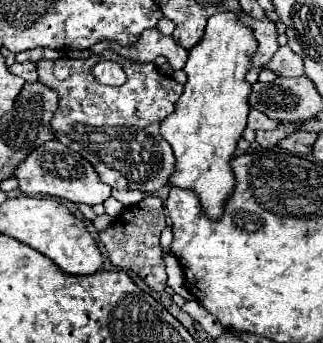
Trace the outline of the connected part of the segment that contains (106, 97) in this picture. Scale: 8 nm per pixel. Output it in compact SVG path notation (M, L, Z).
M103 53L99 57L89 57L89 59L63 57L63 59L55 59L55 61L49 61L49 59L37 61L39 81L43 85L55 89L59 95L59 107L51 119L53 135L57 141L61 141L63 145L75 149L81 157L85 157L95 167L101 181L107 183L109 187L113 187L117 191L155 193L169 183L169 177L175 169L173 149L161 137L159 125L173 111L173 103L181 97L183 85L177 83L173 77L161 75L155 63L131 63L131 61L123 61L123 59L115 57L127 75L127 81L121 87L107 87L107 85L97 83L95 77L91 75L93 65L99 61L105 61L105 59L109 59L109 53Z

